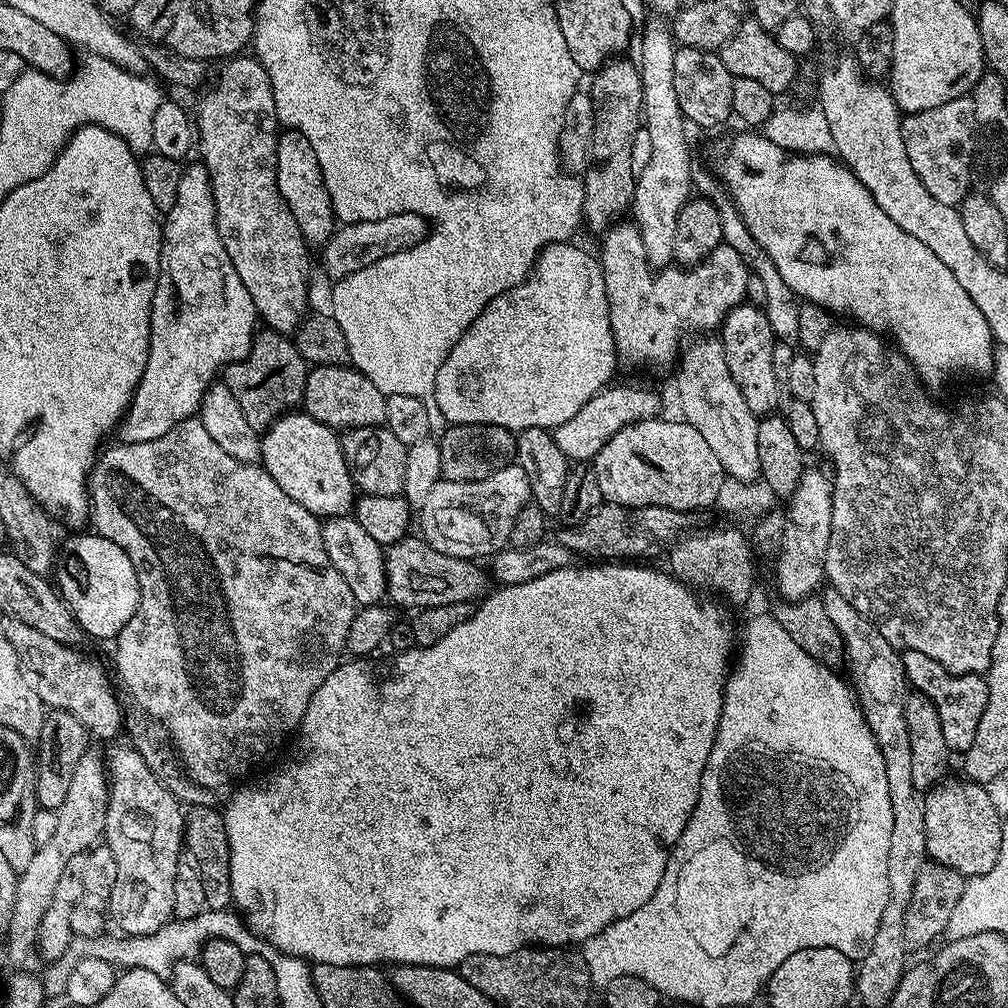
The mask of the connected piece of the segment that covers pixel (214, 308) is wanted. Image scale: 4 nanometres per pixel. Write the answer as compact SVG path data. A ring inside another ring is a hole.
M195 163L181 171L178 198L174 198L174 206L170 206L162 220L160 277L150 314L150 350L146 358L146 370L128 404L128 411L118 425L118 440L121 444L154 442L154 438L162 438L162 434L174 430L178 422L193 419L200 411L200 403L209 384L228 365L246 358L252 337L258 331L258 313L254 302L242 278L238 278L238 270L234 270L226 254L226 246L222 246L222 238L218 238L210 174L204 169L203 163Z

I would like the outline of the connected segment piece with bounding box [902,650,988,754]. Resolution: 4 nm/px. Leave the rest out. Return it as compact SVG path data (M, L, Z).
M919 650L904 652L904 674L909 685L933 703L937 708L939 721L942 724L946 746L952 754L963 754L970 750L971 743L977 733L978 722L986 708L988 681L983 675L955 676L946 666L934 662L934 658L926 658Z

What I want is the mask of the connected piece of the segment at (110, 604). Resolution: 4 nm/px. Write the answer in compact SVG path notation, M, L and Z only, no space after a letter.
M89 534L66 540L59 545L54 561L55 587L67 602L85 637L115 641L122 626L126 626L126 622L134 618L134 610L138 610L140 591L134 562L130 562L122 546L110 542L110 538L105 536Z

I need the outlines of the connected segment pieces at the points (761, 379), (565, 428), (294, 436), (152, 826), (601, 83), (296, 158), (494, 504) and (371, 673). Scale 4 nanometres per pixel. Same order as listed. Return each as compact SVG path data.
M745 302L730 310L718 329L718 338L724 343L726 366L730 366L730 374L738 382L746 406L758 418L775 413L779 409L776 407L780 404L780 392L782 396L781 377L774 374L774 346L778 341L763 307Z
M613 383L604 388L590 402L570 418L570 422L562 422L552 432L554 442L558 442L558 450L566 454L572 462L591 462L595 460L598 450L618 434L627 424L637 424L643 420L650 420L661 415L660 400L648 388L635 388L632 384Z
M293 410L272 423L260 436L259 463L312 516L347 516L353 511L358 489L352 483L348 458L342 454L340 436L307 412Z
M131 743L120 744L117 748L112 748L106 752L106 771L110 777L110 791L108 793L108 809L106 810L106 822L104 823L103 839L106 841L110 854L114 854L114 859L118 862L118 879L114 882L114 890L110 890L106 907L112 911L112 920L117 924L119 931L125 936L145 936L146 934L154 934L154 930L158 930L169 920L173 919L172 911L174 910L174 874L178 862L182 858L182 845L184 842L184 817L185 809L180 801L174 798L174 794L168 787L164 785L163 779L142 758L142 754Z
M613 58L591 77L594 134L588 150L588 166L582 173L584 185L584 219L586 228L603 234L632 207L638 160L636 164L636 135L642 132L644 95L639 67L625 58Z
M293 128L281 131L276 137L276 185L302 230L304 241L310 246L323 246L328 243L338 227L332 209L332 199L324 185L322 166L318 166L318 154L314 154L309 140Z
M515 462L490 474L490 478L474 482L454 482L441 478L427 495L424 504L418 508L418 532L425 542L442 554L450 554L463 560L476 560L480 556L488 558L508 544L510 530L514 530L514 518L518 518L518 510L529 504L531 498L532 491L526 478L526 470L522 470Z
M588 562L588 563L585 563L585 565L586 565L586 566L585 566L585 568L576 568L576 567L577 567L577 566L569 566L569 567L567 567L567 568L559 568L559 569L558 569L558 570L554 570L554 571L553 571L553 572L551 572L551 573L550 573L550 574L542 574L542 575L541 575L541 576L539 576L539 577L538 577L538 578L534 578L534 579L533 579L533 580L531 580L531 581L530 581L530 582L522 582L522 583L521 583L521 584L505 584L505 585L503 585L503 586L500 586L500 587L497 587L497 589L498 589L498 590L497 590L497 592L496 592L496 589L495 589L495 590L492 590L492 591L489 591L489 593L488 593L488 595L487 595L487 596L485 596L485 597L484 597L484 599L483 599L483 600L481 600L481 601L479 601L479 604L478 604L478 607L477 607L477 608L476 608L476 609L475 609L475 611L473 611L473 613L472 613L472 619L471 619L471 620L467 620L467 621L466 621L466 622L462 622L462 623L461 623L461 624L459 624L459 625L458 625L458 626L454 626L454 630L450 630L450 634L446 634L446 638L438 638L438 642L434 642L434 646L426 646L426 647L425 647L425 648L421 648L421 647L419 647L419 646L412 646L412 647L409 647L409 649L410 649L410 650L409 650L409 652L404 652L404 653L402 653L402 654L401 654L401 656L400 656L400 657L398 657L398 658L397 658L397 660L396 660L396 661L394 661L394 662L393 662L393 664L392 664L392 669L390 669L390 670L389 670L389 672L388 672L388 673L386 673L386 674L385 674L385 676L384 676L384 668L383 668L383 666L382 666L382 665L380 665L380 664L375 664L375 662L374 662L374 661L375 661L375 659L372 659L372 658L352 658L352 659L349 659L349 661L350 661L350 662L349 662L349 664L348 664L348 661L347 661L347 662L341 662L341 663L340 663L340 664L339 664L339 665L338 665L338 667L336 667L336 669L334 669L334 670L333 670L333 671L332 671L332 673L331 673L331 674L330 674L330 678L326 678L326 682L322 682L322 686L318 686L318 690L317 690L317 691L316 691L316 693L315 693L315 694L314 694L314 695L313 695L313 696L312 696L312 697L311 697L311 698L310 698L310 702L309 702L309 703L308 703L308 705L307 705L307 706L306 706L306 714L305 714L305 715L304 715L304 717L303 717L303 718L302 718L302 722L301 722L301 723L300 723L300 727L299 727L299 728L297 728L297 729L296 729L296 731L295 731L295 733L294 733L294 741L295 741L295 740L296 740L296 749L294 749L294 750L293 750L293 752L292 752L292 757L290 757L290 758L289 758L289 760L288 760L288 761L286 761L286 762L285 762L285 764L280 764L280 765L278 765L278 766L277 766L277 768L276 768L276 769L274 769L274 770L273 770L273 772L268 772L268 773L266 773L266 774L265 774L265 776L264 776L264 777L262 777L262 778L261 778L261 780L256 780L256 781L254 781L254 782L253 782L253 784L244 784L244 785L242 785L242 786L241 786L241 788L240 788L240 789L238 789L238 790L237 790L237 792L236 792L236 793L234 793L234 794L233 794L233 796L232 796L232 797L230 797L230 798L229 798L229 800L228 800L228 805L226 805L226 806L224 806L224 805L223 805L223 808L222 808L222 811L223 811L223 814L224 814L224 825L225 825L225 826L226 826L226 838L227 838L227 839L228 839L228 845L229 845L229 846L230 846L230 886L231 886L231 887L232 887L232 904L233 904L233 905L234 905L234 908L235 908L235 911L236 911L236 912L237 912L237 913L239 913L239 915L240 915L240 916L241 916L241 917L242 917L242 919L243 919L243 921L244 921L244 923L245 923L245 924L247 924L247 926L248 926L248 928L249 928L249 929L250 929L250 931L252 931L252 933L253 933L253 934L255 934L255 936L258 936L258 937L260 937L260 939L261 939L261 941L263 941L263 943L264 943L264 944L265 944L265 945L268 945L268 946L271 946L271 947L274 947L274 948L277 948L277 950L278 950L278 951L279 951L279 952L284 952L284 953L285 953L285 954L286 954L286 955L287 955L287 956L297 956L297 957L298 957L298 958L302 958L302 959L303 959L303 960L307 960L307 961L309 961L309 962L311 962L311 963L312 963L312 964L329 964L329 965L330 965L330 966L391 966L391 965L394 965L394 964L417 964L417 965L418 965L418 966L438 966L438 967L439 967L439 968L456 968L456 967L457 967L457 966L459 966L459 964L460 964L460 963L462 963L462 961L463 961L463 960L465 960L465 959L466 959L466 958L470 958L470 957L471 957L471 956L473 956L473 955L474 955L474 954L498 954L498 955L499 955L499 956L501 956L501 955L502 955L502 954L510 954L510 953L511 953L511 952L516 952L516 951L517 951L517 950L519 950L519 948L527 948L527 947L529 947L529 946L540 946L540 945L544 945L544 946L580 946L580 945L583 945L583 943L584 943L584 941L586 941L586 940L589 940L589 939L590 939L590 938L594 938L594 934L598 934L598 933L599 933L599 932L601 932L601 931L602 931L602 930L606 930L606 926L610 926L610 925L611 925L611 924L613 924L613 923L614 923L614 922L618 922L618 921L619 921L619 920L621 920L621 919L622 919L622 918L626 918L626 917L627 917L627 916L629 916L629 915L630 915L630 914L634 914L634 910L638 910L638 906L646 906L646 902L650 902L650 898L651 898L651 897L652 897L652 895L653 895L653 894L654 894L654 890L658 890L658 882L662 882L662 874L663 874L663 873L664 873L664 871L665 871L665 870L666 870L666 862L667 862L667 861L668 861L668 859L669 859L669 858L670 858L670 854L671 854L671 853L672 853L672 848L673 848L673 846L674 846L674 845L675 845L675 844L676 844L676 843L677 843L677 842L678 842L678 838L682 838L682 830L686 830L686 822L690 822L690 814L691 814L691 813L692 813L692 811L693 811L693 810L694 810L694 806L695 806L695 805L696 805L696 803L697 803L697 802L698 802L698 794L699 794L699 793L700 793L700 783L701 783L701 782L702 782L702 774L703 774L703 773L704 773L704 771L705 771L705 770L706 770L706 762L707 762L707 761L708 761L708 759L709 759L709 758L710 758L710 750L711 750L711 749L712 749L712 747L713 747L713 746L714 746L714 738L715 738L715 737L716 737L716 731L717 731L717 730L718 730L718 722L719 722L719 721L720 721L720 715L721 715L721 714L722 714L722 702L723 702L723 701L724 701L724 682L725 682L725 679L726 679L726 673L727 673L727 672L728 672L728 671L729 671L729 668L730 668L730 661L731 661L731 660L732 660L732 659L733 659L733 656L734 656L734 636L733 636L733 640L732 640L732 632L731 632L731 630L730 630L730 629L728 629L728 624L727 624L727 622L726 622L726 621L724 621L724 612L723 612L723 610L722 610L722 609L720 609L720 608L719 608L719 606L718 606L718 605L716 605L716 604L711 604L711 602L710 602L710 601L708 601L708 600L704 600L704 601L700 601L700 600L699 600L699 598L698 598L698 597L696 597L696 596L695 596L695 594L696 594L696 595L697 595L697 593L696 593L696 592L695 592L695 591L693 591L693 589L692 589L692 588L691 588L691 587L689 587L689 585L687 585L687 584L685 584L685 583L684 583L684 581L682 581L682 580L677 580L677 579L676 579L676 577L675 577L675 576L673 576L673 575L671 575L671 574L669 574L669 573L668 573L668 572L667 572L667 571L664 571L664 572L665 572L665 573L664 573L664 572L659 572L659 570L658 570L658 569L656 569L656 568L643 568L643 567L644 567L644 566L645 566L645 565L644 565L644 564L643 564L643 563L640 563L640 562Z

